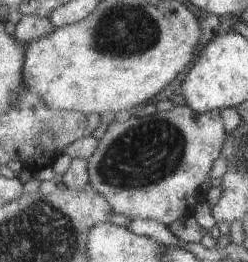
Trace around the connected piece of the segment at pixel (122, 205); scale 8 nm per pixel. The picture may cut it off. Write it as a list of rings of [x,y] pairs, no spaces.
[[[186,104],[167,111],[156,111],[149,116],[120,117],[108,127],[99,140],[96,153],[89,159],[90,185],[109,199],[114,213],[121,213],[130,220],[154,219],[169,226],[176,219],[194,216],[200,187],[206,181],[215,183],[210,179],[210,171],[220,151],[223,151],[224,139],[227,139],[227,133],[218,108],[198,113]]]

